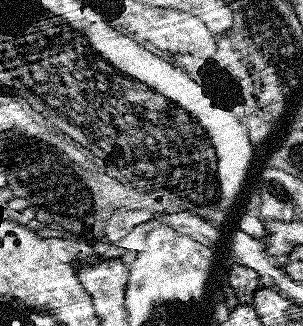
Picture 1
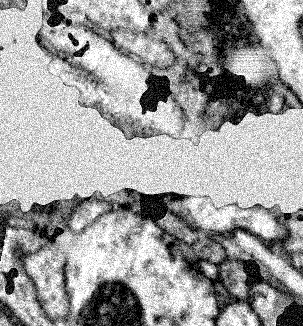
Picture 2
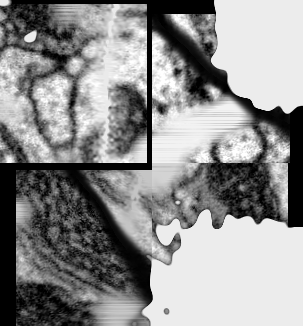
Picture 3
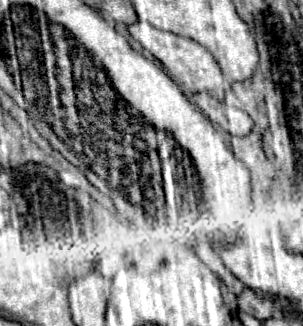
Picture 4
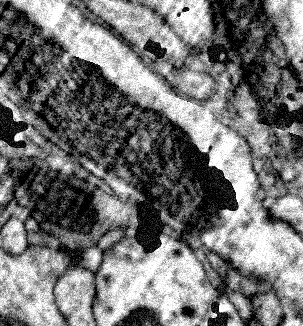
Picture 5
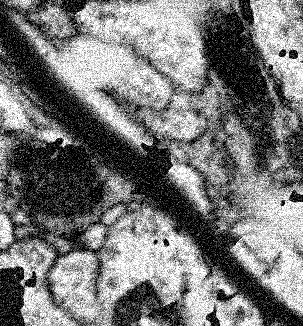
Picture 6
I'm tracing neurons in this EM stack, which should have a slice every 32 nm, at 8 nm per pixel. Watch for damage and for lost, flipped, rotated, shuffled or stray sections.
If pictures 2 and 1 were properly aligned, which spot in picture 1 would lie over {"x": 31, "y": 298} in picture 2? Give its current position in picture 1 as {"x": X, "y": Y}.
{"x": 89, "y": 315}

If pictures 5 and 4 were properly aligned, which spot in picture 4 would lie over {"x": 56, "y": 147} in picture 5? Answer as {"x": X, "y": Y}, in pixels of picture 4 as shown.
{"x": 61, "y": 159}

